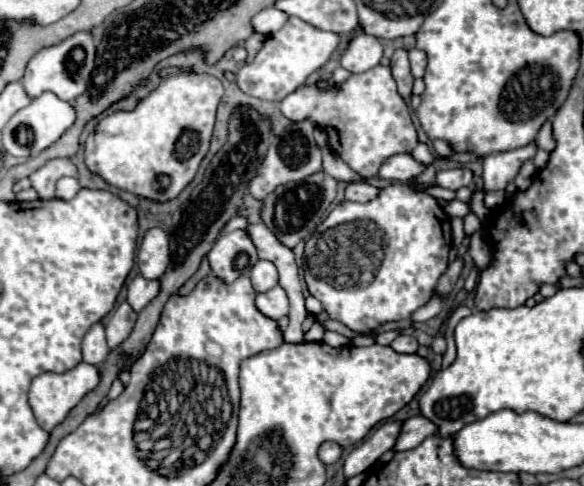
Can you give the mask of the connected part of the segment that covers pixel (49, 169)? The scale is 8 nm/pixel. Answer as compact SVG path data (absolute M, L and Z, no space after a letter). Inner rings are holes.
M49 160L45 166L41 166L37 172L33 172L29 178L31 178L31 184L37 190L41 200L53 200L55 198L55 184L63 176L79 178L77 168L71 160Z

